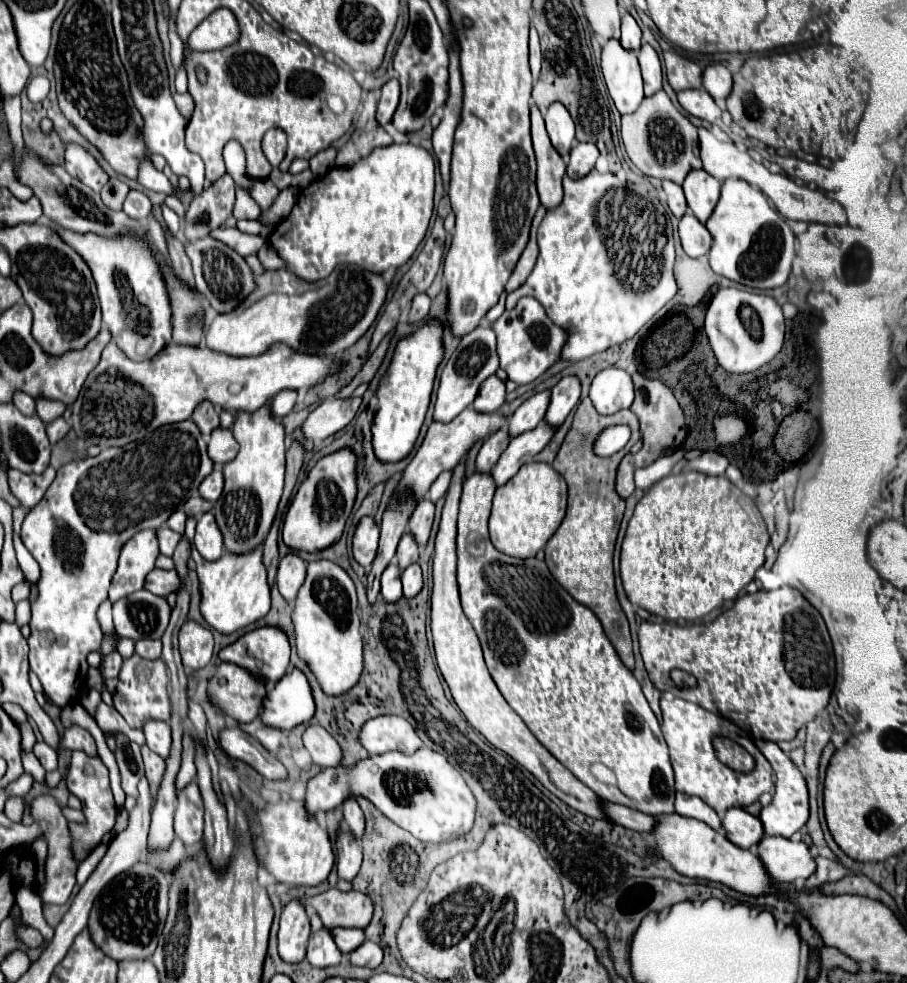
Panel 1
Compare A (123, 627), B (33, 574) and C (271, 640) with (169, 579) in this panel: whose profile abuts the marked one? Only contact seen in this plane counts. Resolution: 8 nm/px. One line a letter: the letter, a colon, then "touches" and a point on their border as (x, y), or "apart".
A: touches (154, 593)
B: apart
C: apart

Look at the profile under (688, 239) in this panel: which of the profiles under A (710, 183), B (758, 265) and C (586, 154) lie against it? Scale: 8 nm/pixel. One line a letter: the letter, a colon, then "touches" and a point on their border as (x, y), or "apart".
A: touches (695, 216)
B: touches (709, 236)
C: apart

